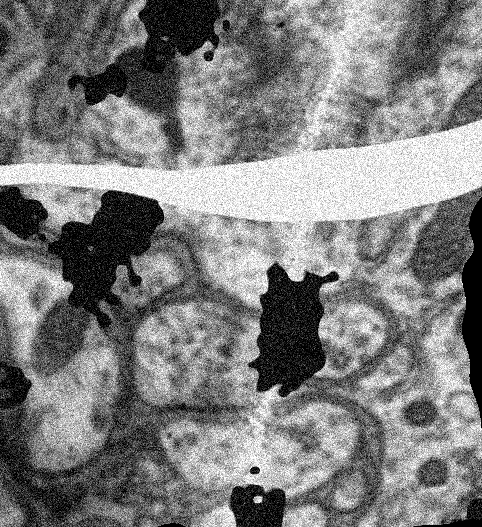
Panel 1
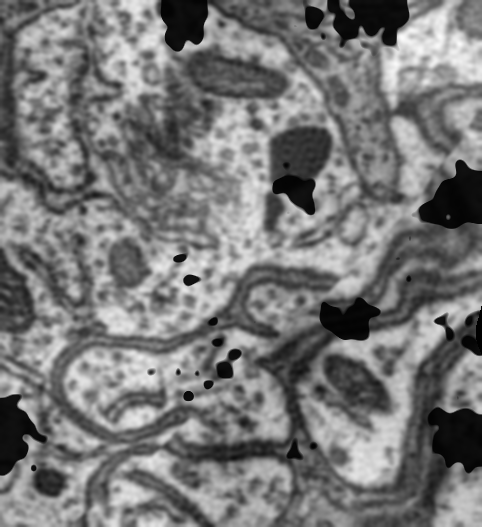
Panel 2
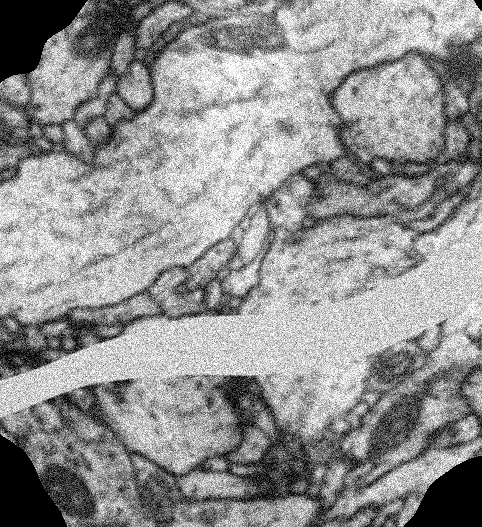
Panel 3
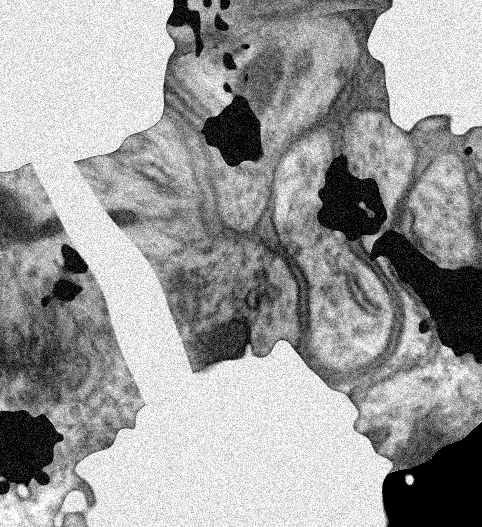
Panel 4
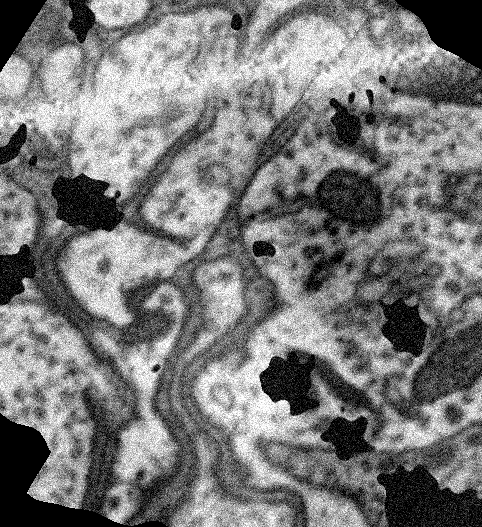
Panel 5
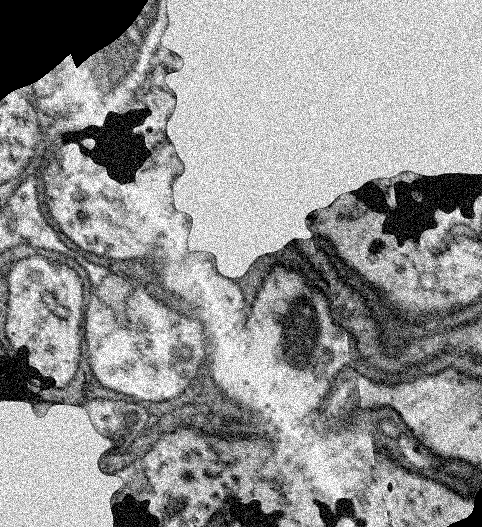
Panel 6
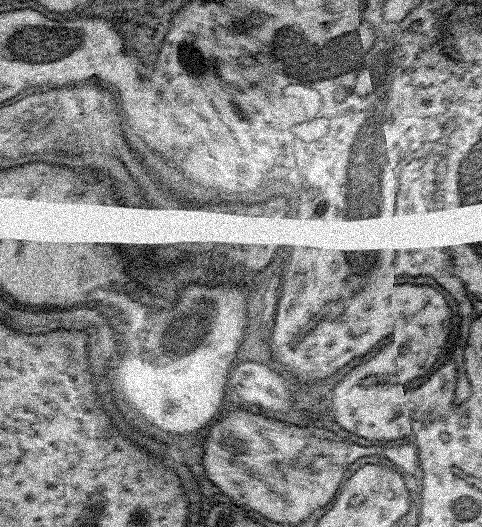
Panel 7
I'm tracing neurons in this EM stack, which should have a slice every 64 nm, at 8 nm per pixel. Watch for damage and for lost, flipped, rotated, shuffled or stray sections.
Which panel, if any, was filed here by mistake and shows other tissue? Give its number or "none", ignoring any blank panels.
3

